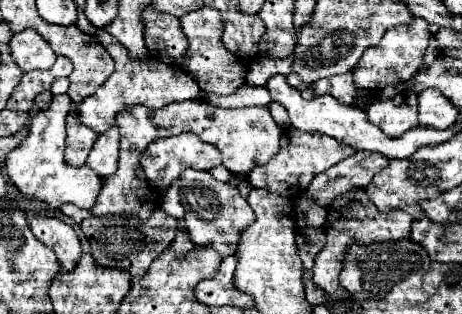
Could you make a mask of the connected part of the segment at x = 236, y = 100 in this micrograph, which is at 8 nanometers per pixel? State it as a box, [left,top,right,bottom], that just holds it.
[208,84,270,108]

